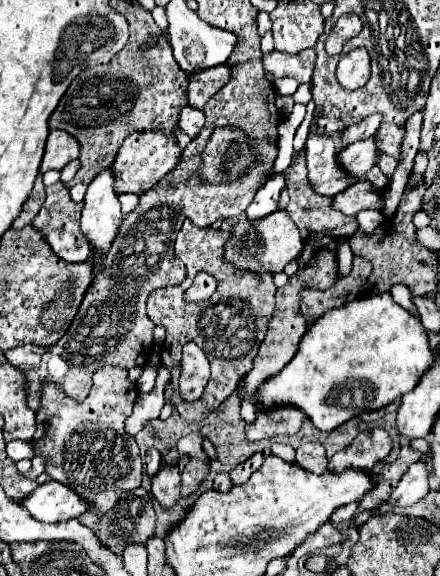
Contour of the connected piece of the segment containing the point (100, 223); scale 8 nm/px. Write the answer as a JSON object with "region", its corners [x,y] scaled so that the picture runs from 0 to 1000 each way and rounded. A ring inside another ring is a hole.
{"region":[[[245,288],[218,302],[218,309],[200,319],[195,330],[186,403],[205,417],[214,444],[250,431],[250,417],[259,417],[268,389],[277,389],[277,368],[268,340],[259,333],[259,313],[259,292]]]}

